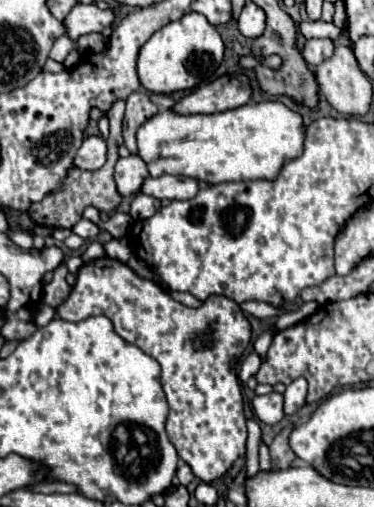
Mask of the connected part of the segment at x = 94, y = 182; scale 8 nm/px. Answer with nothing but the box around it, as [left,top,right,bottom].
[28,101,124,229]

